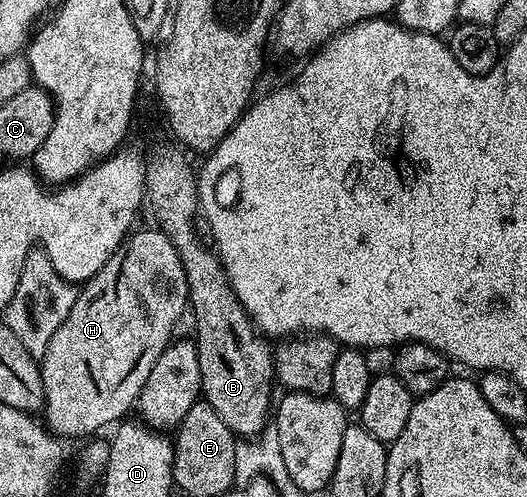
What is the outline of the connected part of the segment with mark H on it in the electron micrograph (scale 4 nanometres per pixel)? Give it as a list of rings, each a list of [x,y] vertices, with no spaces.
[[[150,227],[144,232],[132,231],[109,262],[78,289],[69,318],[61,322],[49,342],[49,350],[45,350],[39,369],[45,386],[45,424],[56,437],[90,437],[95,434],[90,432],[122,421],[130,413],[127,411],[136,407],[141,386],[145,386],[145,378],[149,378],[149,370],[153,370],[153,362],[157,362],[172,343],[175,327],[183,311],[188,311],[187,281],[181,258],[167,235],[158,227]]]

